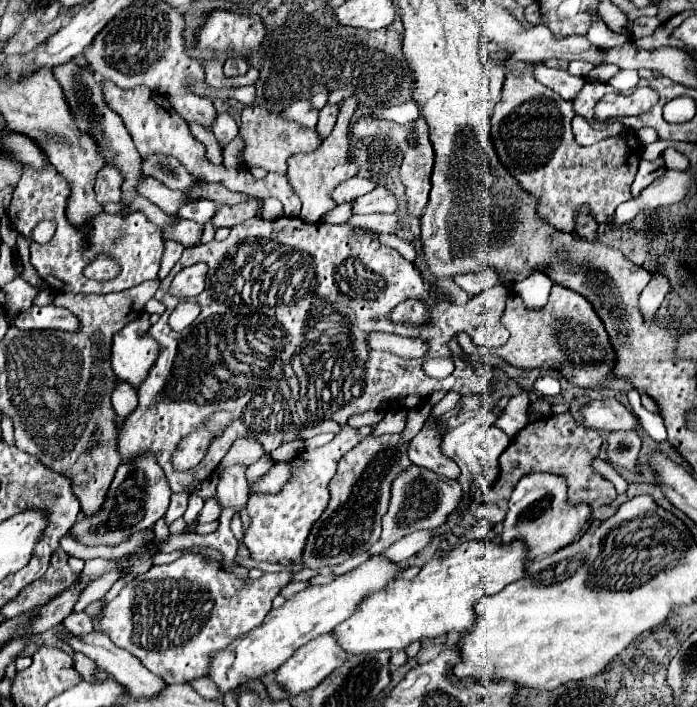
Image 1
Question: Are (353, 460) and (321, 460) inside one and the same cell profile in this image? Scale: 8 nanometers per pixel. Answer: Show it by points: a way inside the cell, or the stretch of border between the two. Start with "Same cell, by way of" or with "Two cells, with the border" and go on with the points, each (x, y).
Two cells, with the border (329, 500), (329, 482), (331, 482), (332, 477), (336, 474), (338, 461), (342, 458), (342, 455), (351, 451), (356, 445), (359, 445), (362, 439)

